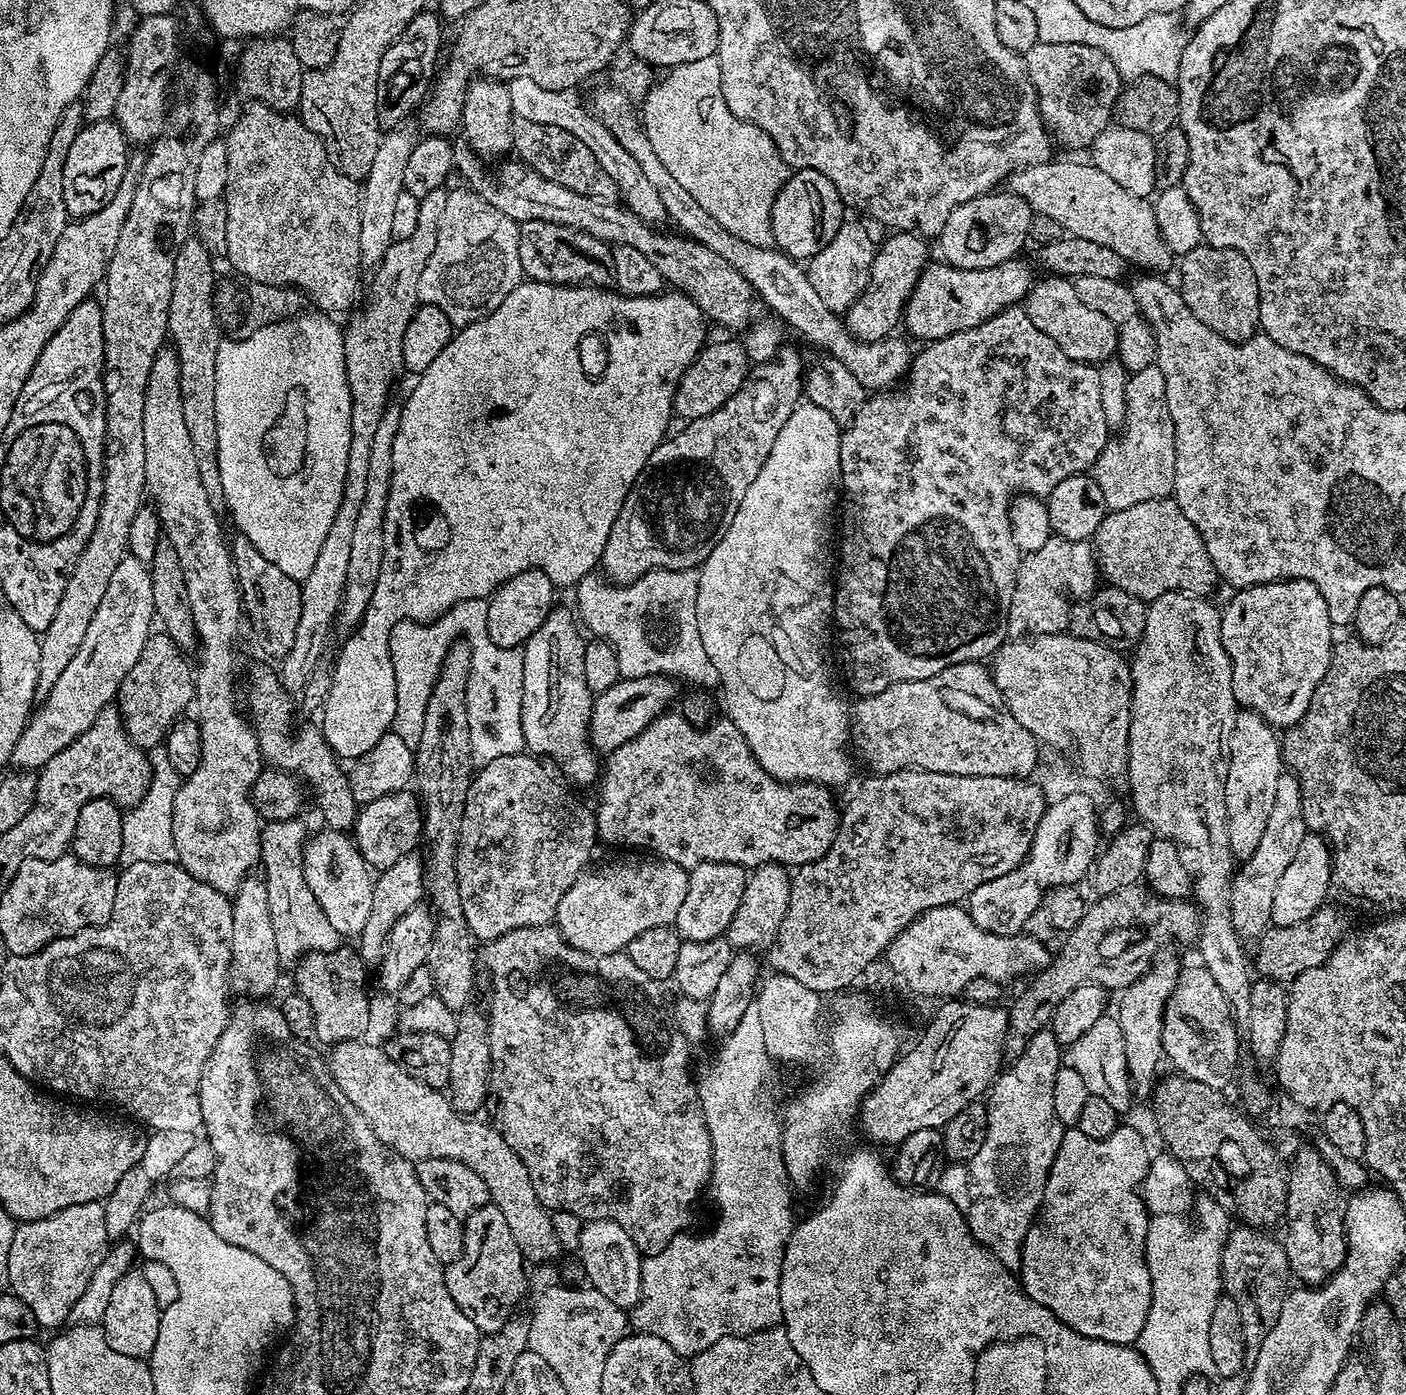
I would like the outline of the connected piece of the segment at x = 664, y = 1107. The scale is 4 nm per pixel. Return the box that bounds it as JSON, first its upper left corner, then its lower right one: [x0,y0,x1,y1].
[482,923,712,1254]

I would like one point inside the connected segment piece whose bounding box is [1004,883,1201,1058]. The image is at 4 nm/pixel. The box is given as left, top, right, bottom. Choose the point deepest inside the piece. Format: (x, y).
(1120, 935)

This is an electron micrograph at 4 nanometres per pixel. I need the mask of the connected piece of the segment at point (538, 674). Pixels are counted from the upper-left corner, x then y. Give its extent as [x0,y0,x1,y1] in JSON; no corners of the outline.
[518,604,600,786]

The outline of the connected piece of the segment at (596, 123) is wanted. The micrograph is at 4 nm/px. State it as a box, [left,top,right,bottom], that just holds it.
[514,79,666,225]

